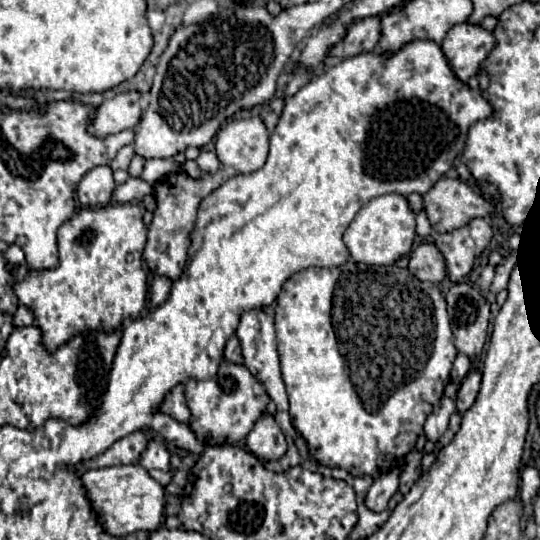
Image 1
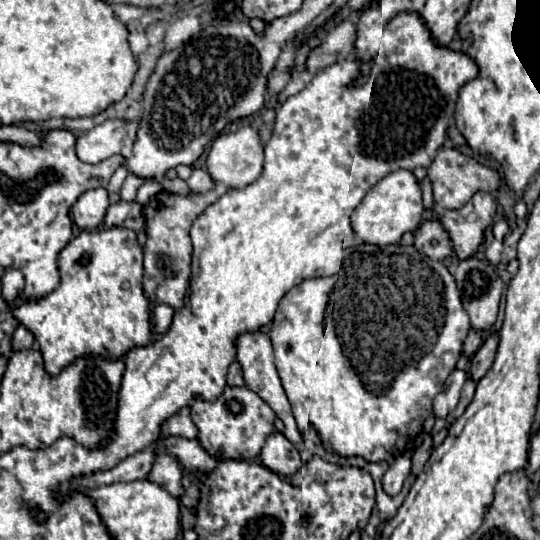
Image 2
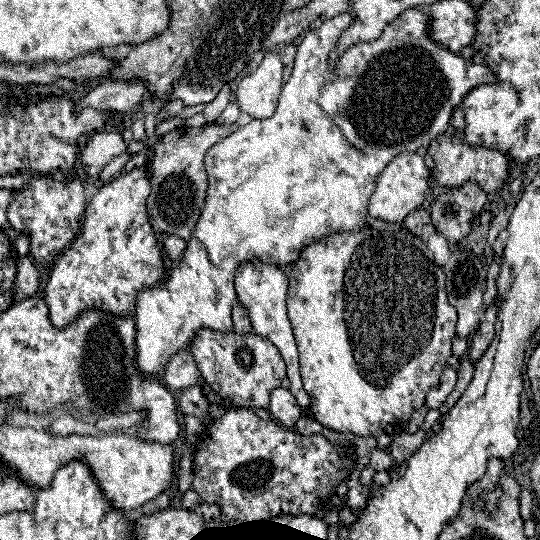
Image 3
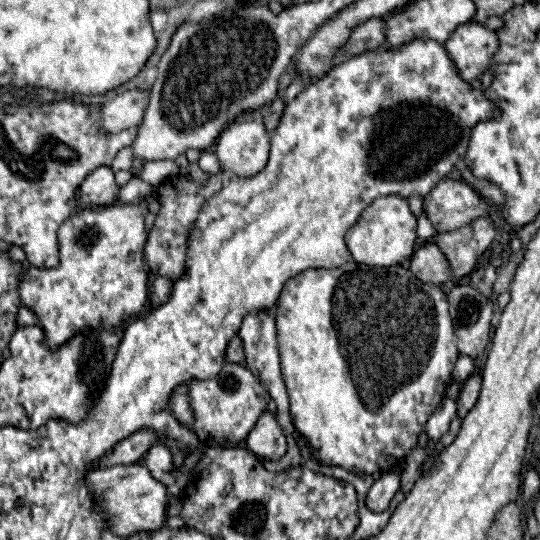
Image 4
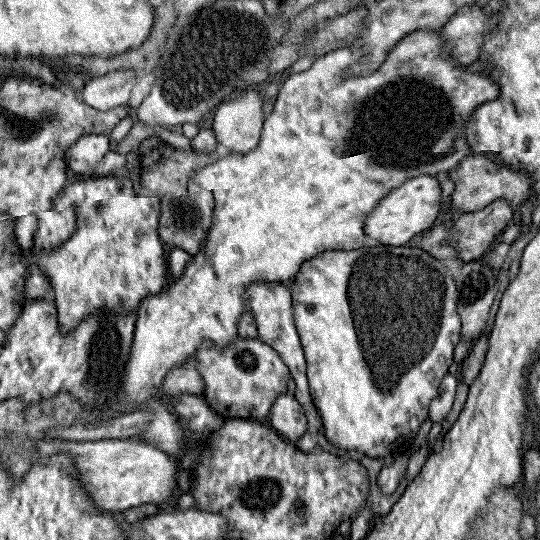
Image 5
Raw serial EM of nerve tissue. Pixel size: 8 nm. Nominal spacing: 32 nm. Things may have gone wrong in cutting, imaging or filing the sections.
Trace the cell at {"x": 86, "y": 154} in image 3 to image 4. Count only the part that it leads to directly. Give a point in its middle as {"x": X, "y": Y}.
{"x": 99, "y": 189}

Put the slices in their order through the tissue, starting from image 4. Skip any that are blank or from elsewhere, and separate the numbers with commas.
4, 1, 2, 5, 3

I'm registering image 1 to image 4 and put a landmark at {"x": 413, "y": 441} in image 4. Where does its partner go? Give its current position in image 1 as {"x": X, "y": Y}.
{"x": 412, "y": 441}

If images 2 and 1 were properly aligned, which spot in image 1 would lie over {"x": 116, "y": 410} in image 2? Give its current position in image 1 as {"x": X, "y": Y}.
{"x": 108, "y": 390}

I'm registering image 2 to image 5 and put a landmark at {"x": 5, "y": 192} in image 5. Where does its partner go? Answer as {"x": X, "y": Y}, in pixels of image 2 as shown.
{"x": 13, "y": 251}

